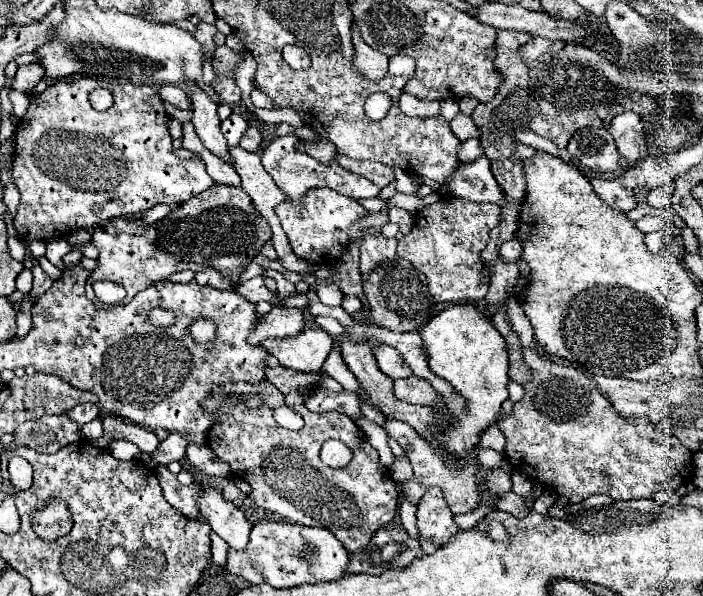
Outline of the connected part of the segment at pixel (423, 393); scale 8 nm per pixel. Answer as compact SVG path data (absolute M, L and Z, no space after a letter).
M418 376L396 380L394 396L408 404L420 404L420 406L434 406L440 400L438 392L430 386L430 382Z

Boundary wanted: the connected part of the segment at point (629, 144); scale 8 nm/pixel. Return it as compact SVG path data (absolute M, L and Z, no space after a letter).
M628 111L616 116L612 120L608 132L614 138L620 156L624 156L630 164L636 164L638 160L648 156L648 152L646 152L648 134L644 130L640 116L636 116L634 112Z

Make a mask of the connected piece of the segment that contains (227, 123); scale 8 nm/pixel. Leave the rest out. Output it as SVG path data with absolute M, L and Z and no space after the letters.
M232 114L228 120L224 120L222 122L222 134L224 134L224 138L228 140L228 146L236 146L238 144L238 140L240 140L240 136L246 132L246 128L248 128L248 122L240 116L240 114Z

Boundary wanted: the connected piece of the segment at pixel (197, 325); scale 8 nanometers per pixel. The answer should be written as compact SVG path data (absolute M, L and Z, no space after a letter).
M200 318L200 320L196 320L196 322L192 324L192 336L194 336L194 340L196 340L198 344L210 342L210 340L216 336L216 326L214 326L210 320Z

